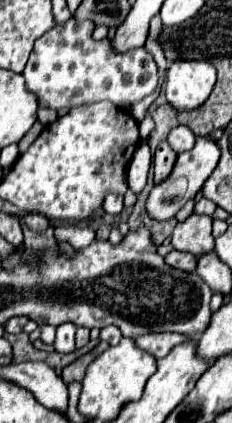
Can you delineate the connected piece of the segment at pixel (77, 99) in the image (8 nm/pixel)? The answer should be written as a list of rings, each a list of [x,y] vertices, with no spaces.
[[[69,19],[67,25],[55,25],[39,41],[29,57],[29,63],[23,71],[27,89],[31,89],[39,105],[53,109],[89,105],[91,101],[111,101],[113,105],[137,103],[143,97],[151,95],[159,83],[159,69],[153,57],[141,47],[131,53],[109,53],[107,41],[95,41],[91,37],[95,25],[91,21],[79,23]]]

